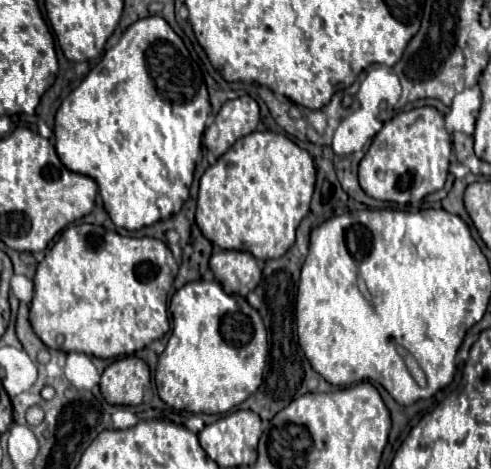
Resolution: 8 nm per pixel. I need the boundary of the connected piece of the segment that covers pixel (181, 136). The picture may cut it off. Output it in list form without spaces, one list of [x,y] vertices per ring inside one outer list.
[[[149,16],[131,24],[121,40],[105,52],[101,62],[61,102],[55,114],[55,150],[71,172],[85,174],[97,182],[103,206],[115,226],[141,230],[159,220],[169,220],[189,198],[209,112],[211,104],[203,76],[193,70],[183,40],[167,20]]]

